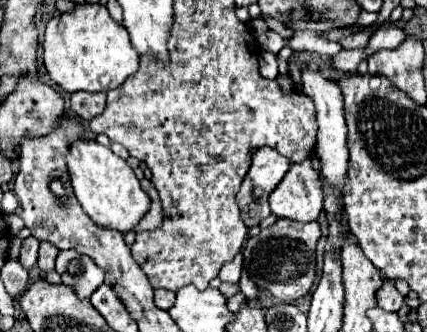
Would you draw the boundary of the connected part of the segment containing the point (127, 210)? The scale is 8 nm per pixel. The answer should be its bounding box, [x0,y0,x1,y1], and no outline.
[66,139,150,235]

